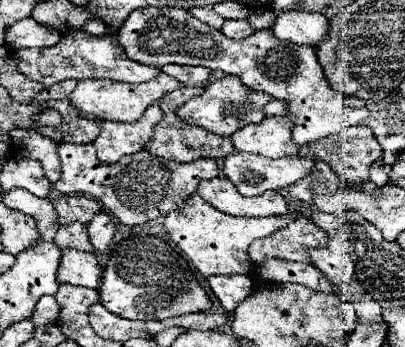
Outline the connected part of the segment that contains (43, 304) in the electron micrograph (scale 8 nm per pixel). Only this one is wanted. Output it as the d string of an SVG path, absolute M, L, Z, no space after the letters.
M53 296L39 298L35 312L31 316L31 322L35 324L53 324L59 318L59 304L55 302Z

